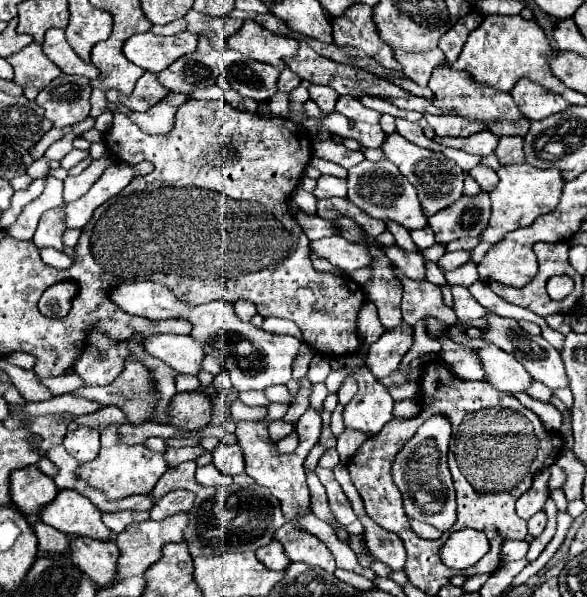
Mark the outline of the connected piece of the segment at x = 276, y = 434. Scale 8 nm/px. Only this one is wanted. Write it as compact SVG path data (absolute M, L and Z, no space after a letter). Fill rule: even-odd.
M276 421L276 423L270 423L270 425L268 425L268 433L270 433L270 439L272 439L272 441L284 439L284 437L290 435L292 431L294 431L294 425L284 423L284 421Z

